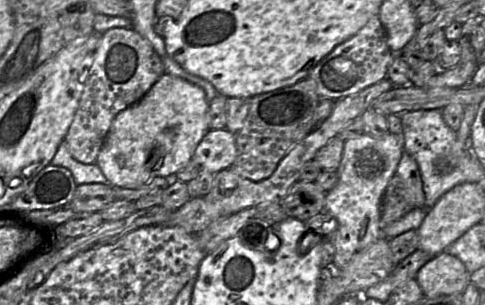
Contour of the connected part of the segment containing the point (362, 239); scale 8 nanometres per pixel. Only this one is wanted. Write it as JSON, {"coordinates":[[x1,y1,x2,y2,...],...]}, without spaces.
{"coordinates":[[389,133,379,138,362,134,344,141,338,181,326,193,324,205,325,213,337,222,333,268,342,269,357,252,378,238,386,238,380,228,380,202,403,153,403,134]]}

